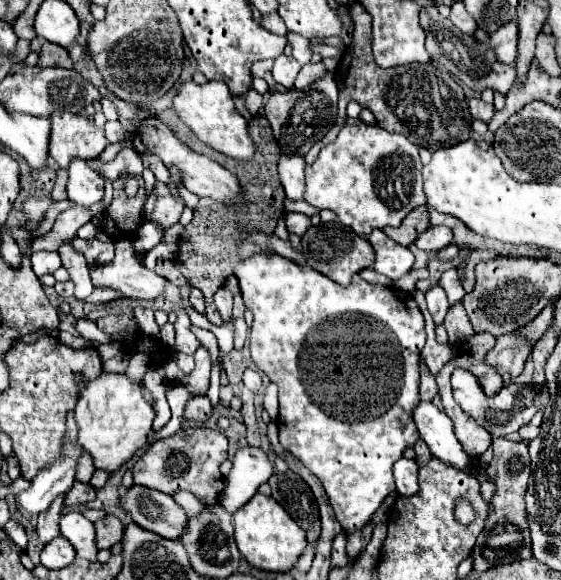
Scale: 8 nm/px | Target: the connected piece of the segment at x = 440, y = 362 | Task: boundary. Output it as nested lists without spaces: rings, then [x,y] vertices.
[[[420,290],[414,292],[414,300],[416,300],[420,312],[422,312],[424,318],[426,318],[426,336],[428,336],[428,338],[426,338],[426,346],[424,346],[424,350],[422,350],[420,356],[422,356],[422,360],[426,362],[428,370],[430,370],[432,374],[438,374],[438,372],[444,368],[444,364],[448,364],[454,356],[458,356],[458,350],[456,350],[452,344],[438,344],[438,342],[436,342],[436,338],[434,338],[434,322],[432,322],[430,312],[426,310],[424,294],[422,294]]]

